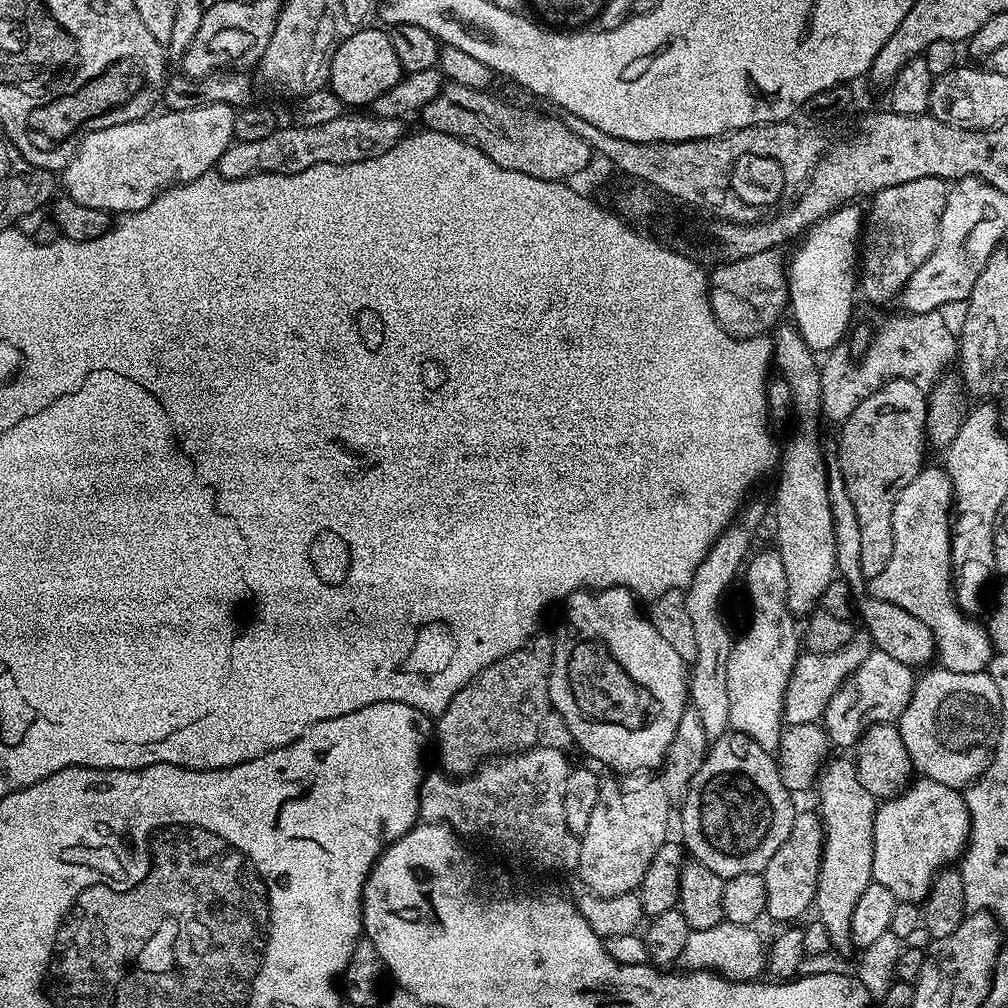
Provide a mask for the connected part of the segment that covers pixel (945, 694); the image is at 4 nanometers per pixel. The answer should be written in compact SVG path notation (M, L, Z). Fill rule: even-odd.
M939 666L933 668L933 672L925 671L925 676L921 675L917 679L916 689L912 691L906 710L900 715L898 727L902 734L902 742L906 742L913 769L923 779L964 790L983 774L992 760L996 739L1000 733L1002 698L998 698L998 686L994 686L994 678L988 675L987 671L958 674L954 670L946 670Z

